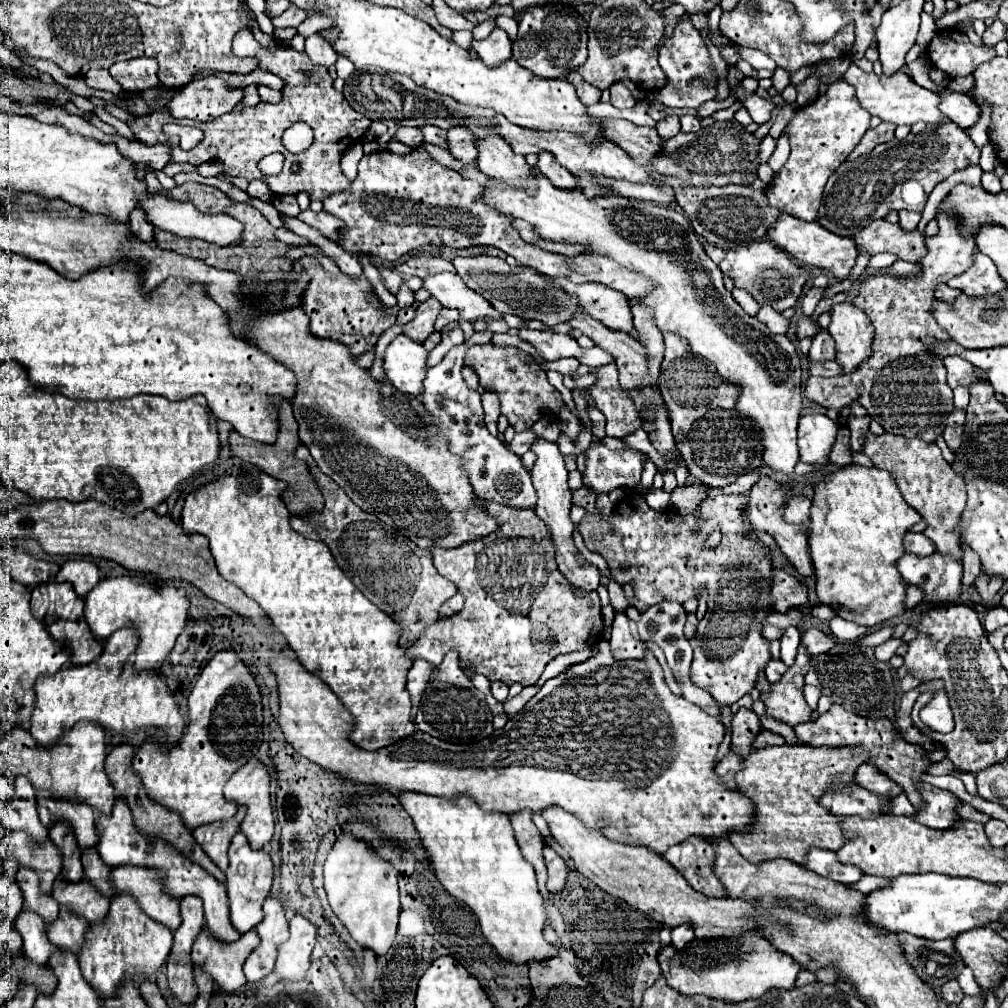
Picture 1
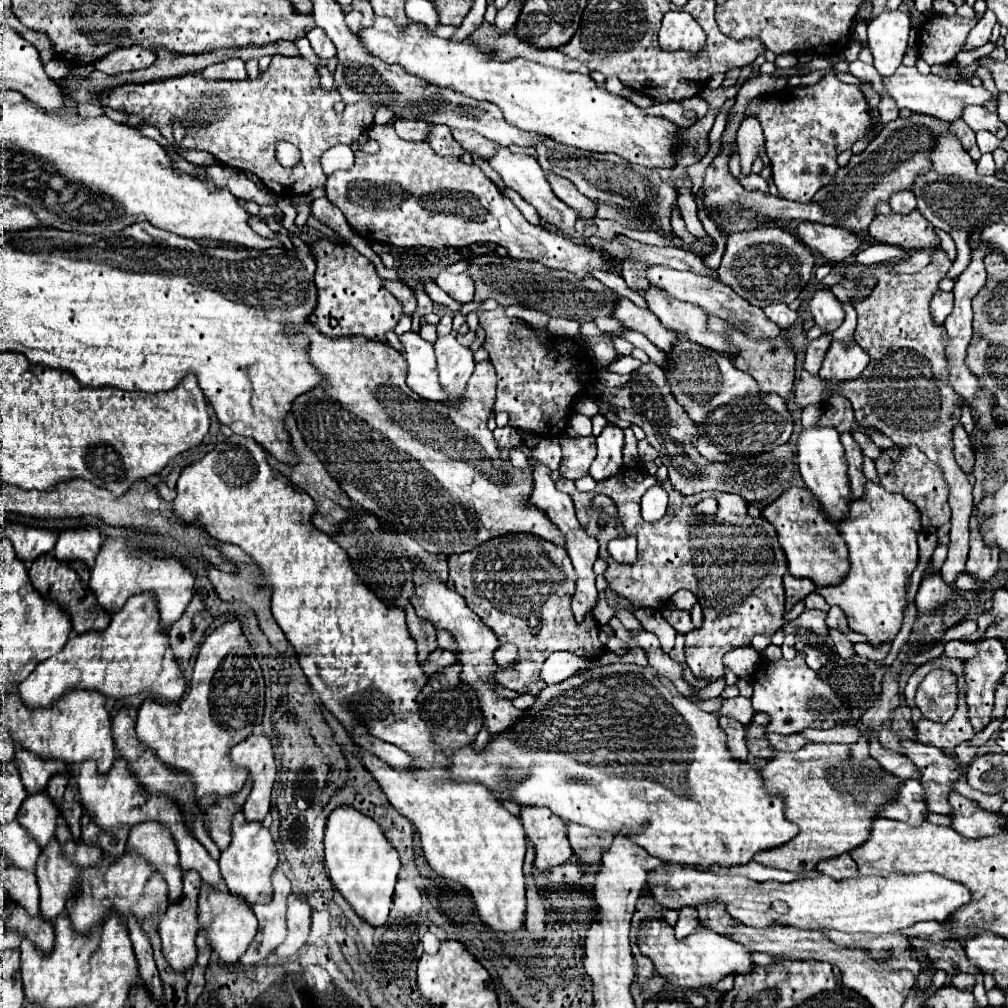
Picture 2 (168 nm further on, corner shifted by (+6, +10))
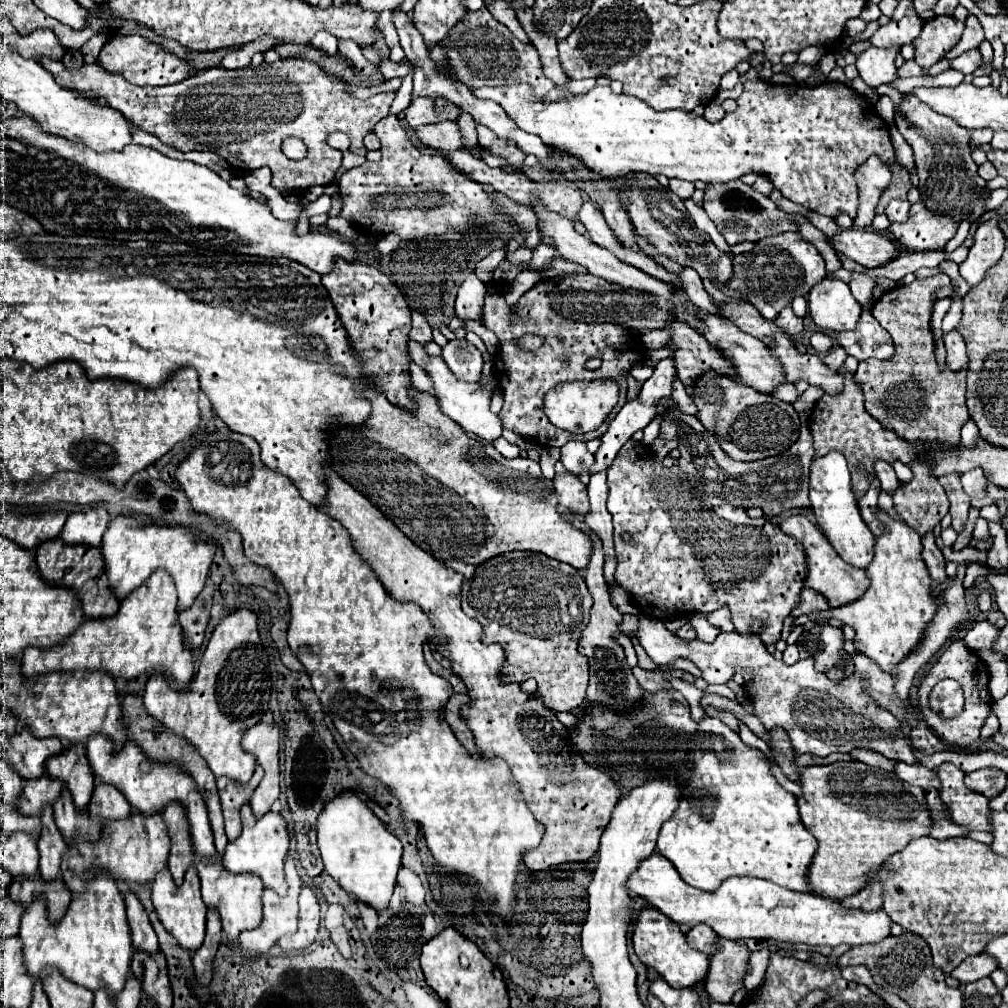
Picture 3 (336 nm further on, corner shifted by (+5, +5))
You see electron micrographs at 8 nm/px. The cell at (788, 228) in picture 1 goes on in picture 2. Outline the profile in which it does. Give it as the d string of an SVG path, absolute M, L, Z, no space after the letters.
M800 222L796 232L806 248L822 254L828 262L842 262L860 246L860 238L856 234L850 234L850 230L842 230L836 226Z

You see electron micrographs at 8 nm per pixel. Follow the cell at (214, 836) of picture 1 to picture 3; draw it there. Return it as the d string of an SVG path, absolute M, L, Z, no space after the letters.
M257 767L249 783L237 783L227 777L217 779L217 789L221 795L221 805L223 805L223 817L225 817L225 833L229 841L235 841L235 837L241 833L241 817L239 811L241 807L251 799L253 789L259 785L263 779L263 769Z

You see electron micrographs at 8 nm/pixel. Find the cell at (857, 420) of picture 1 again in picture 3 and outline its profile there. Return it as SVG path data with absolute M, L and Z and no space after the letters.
M879 461L879 463L875 465L875 471L877 471L877 479L881 481L881 489L883 489L885 493L893 495L895 489L897 489L897 485L899 485L899 479L897 479L893 467L891 467L889 463L885 463L885 461Z

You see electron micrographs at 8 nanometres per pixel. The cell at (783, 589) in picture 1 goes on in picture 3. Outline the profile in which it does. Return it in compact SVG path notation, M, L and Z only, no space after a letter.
M803 589L801 605L793 611L793 617L817 613L817 611L827 611L827 609L829 609L829 603L827 603L827 599L825 599L821 593L811 591L811 589Z

